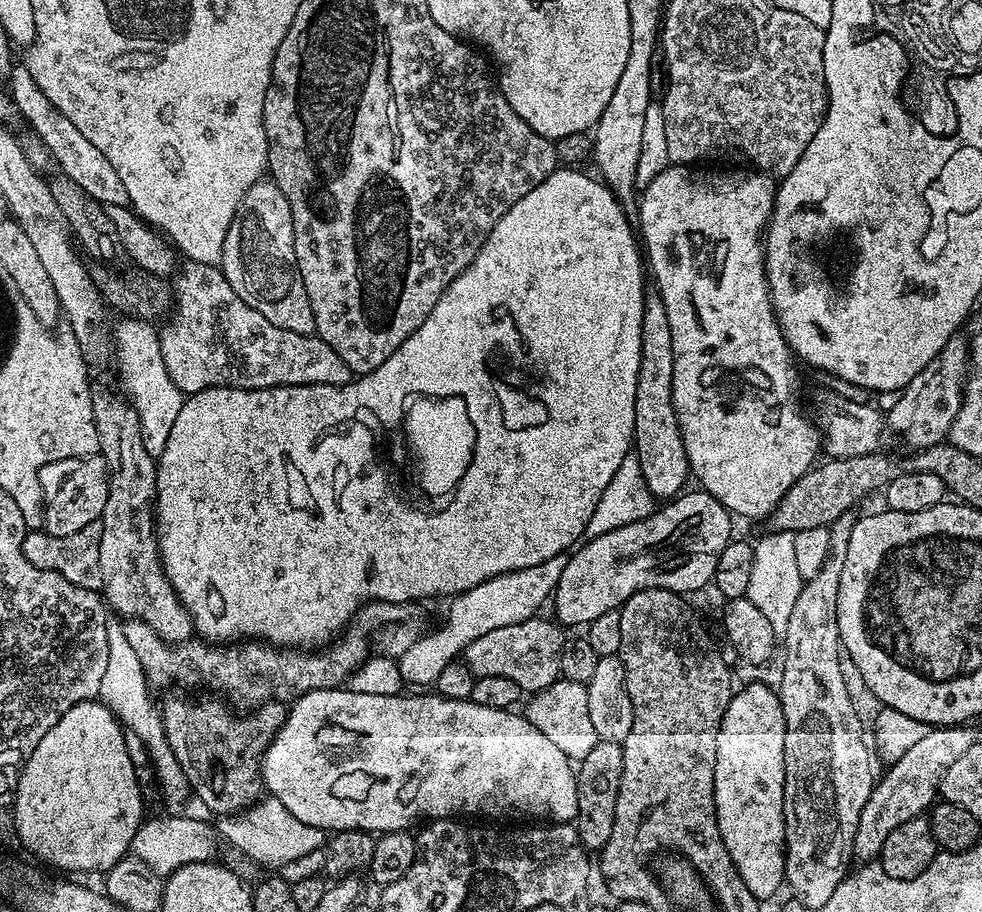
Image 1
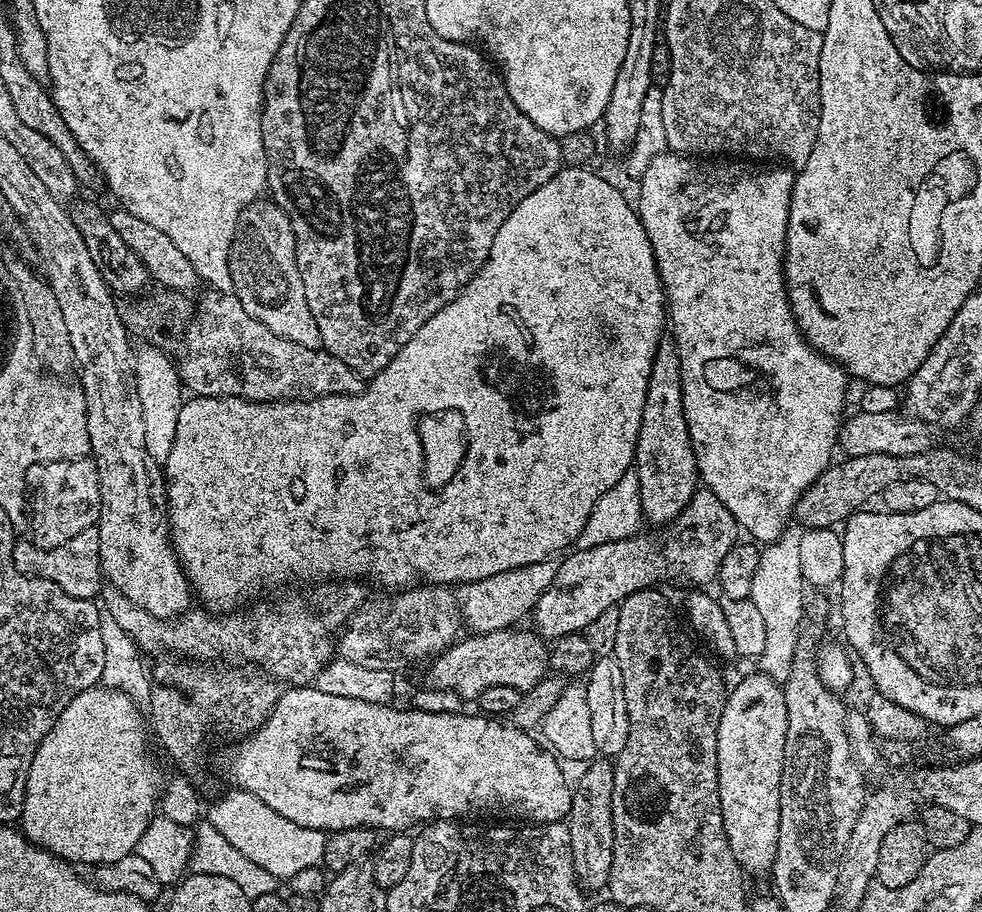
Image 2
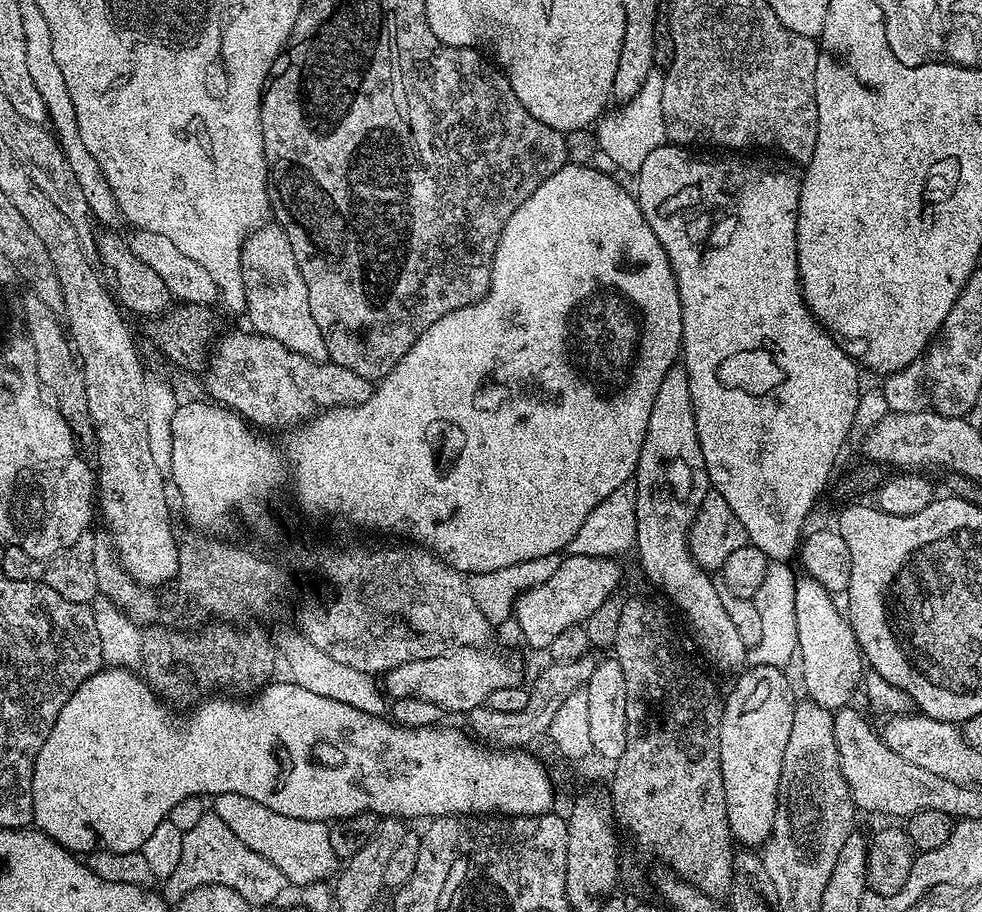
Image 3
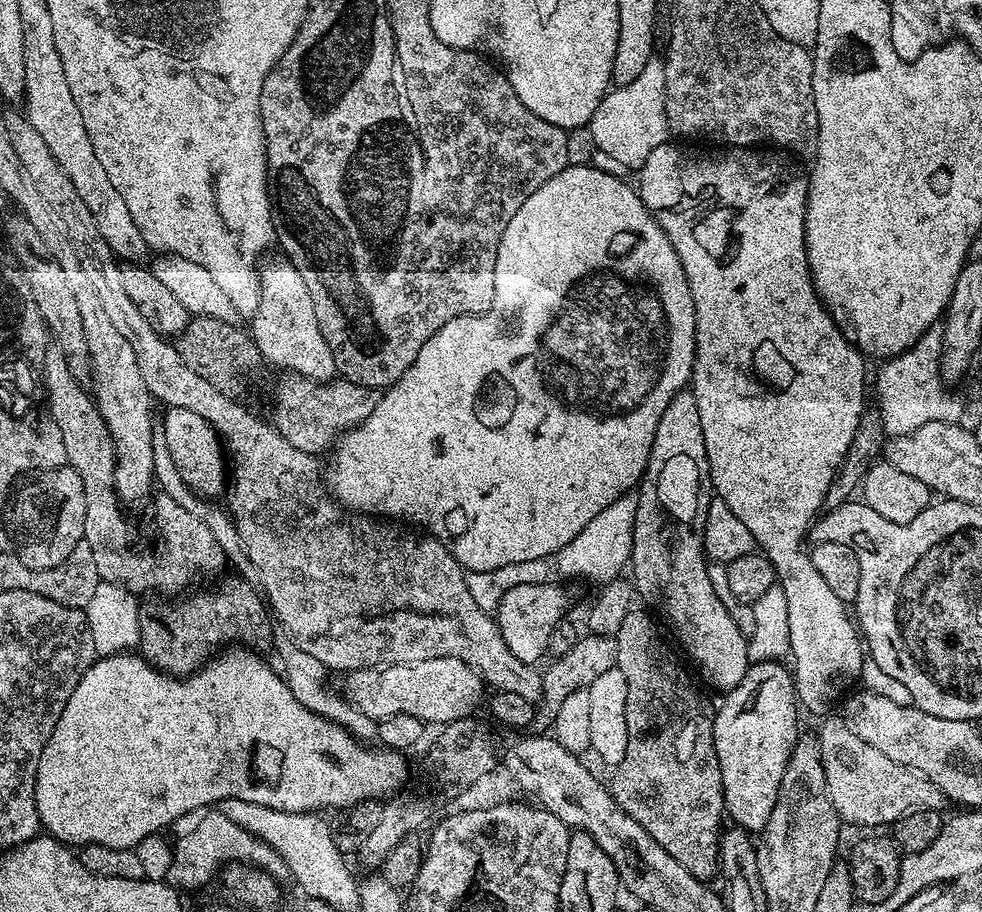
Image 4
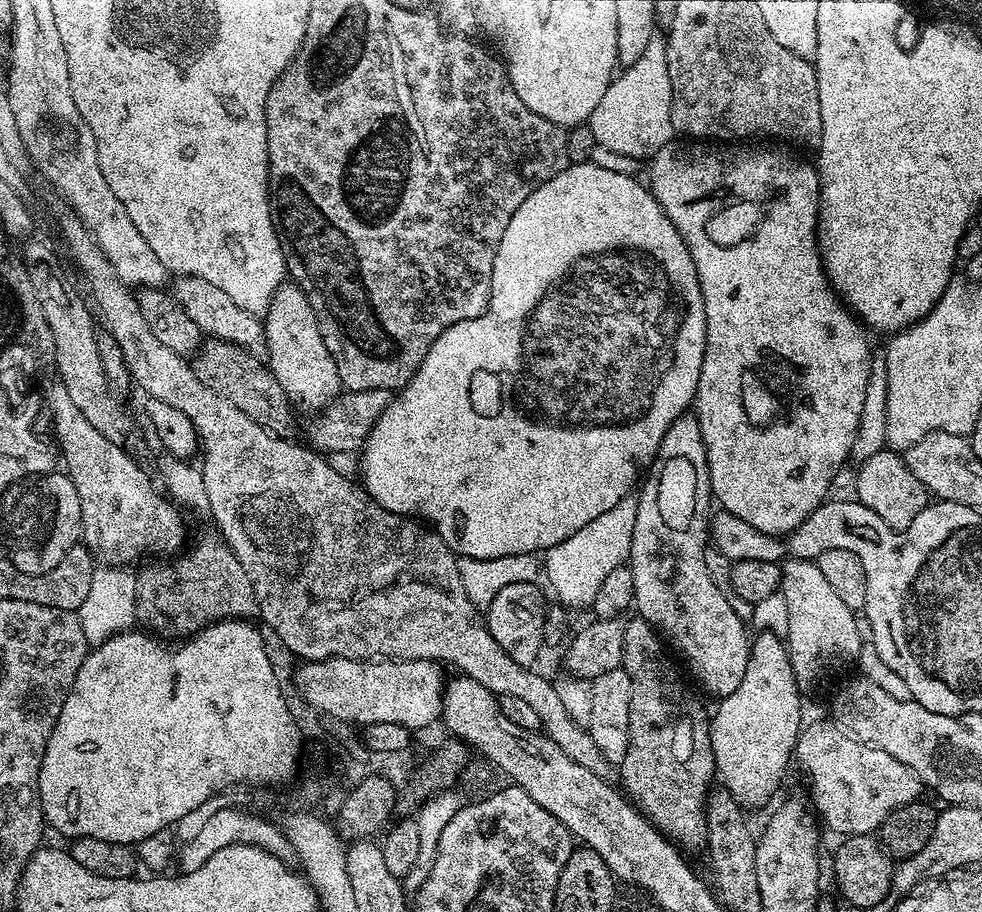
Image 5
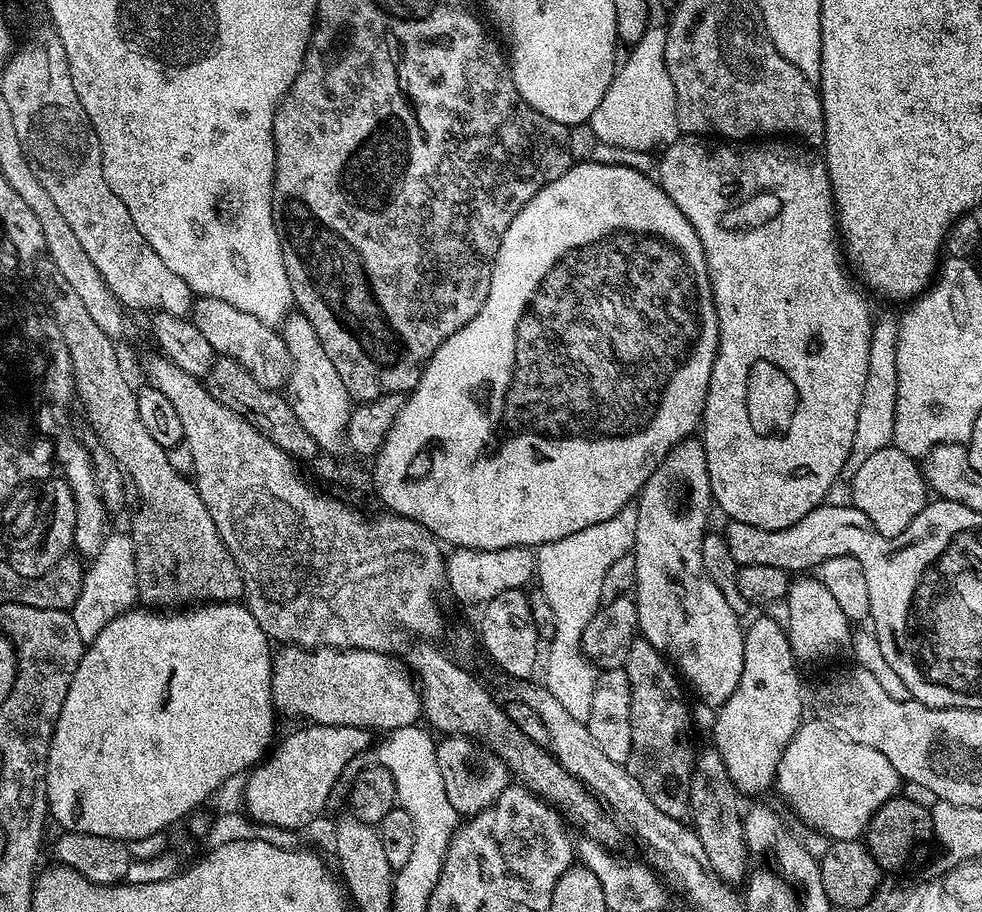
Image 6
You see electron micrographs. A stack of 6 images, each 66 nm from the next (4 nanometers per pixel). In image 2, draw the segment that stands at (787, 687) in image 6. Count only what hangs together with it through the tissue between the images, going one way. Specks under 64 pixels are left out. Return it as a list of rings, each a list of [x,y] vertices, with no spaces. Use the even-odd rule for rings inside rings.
[[[761,672],[737,679],[718,726],[718,786],[730,850],[749,877],[771,873],[778,854],[780,783],[786,746],[786,698],[781,681]]]

